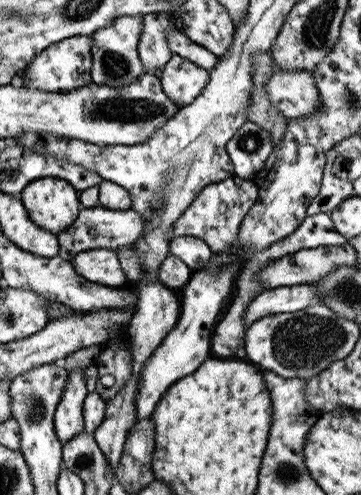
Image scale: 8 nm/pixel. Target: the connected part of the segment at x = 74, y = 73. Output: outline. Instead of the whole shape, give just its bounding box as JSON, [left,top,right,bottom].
[18,36,93,93]

